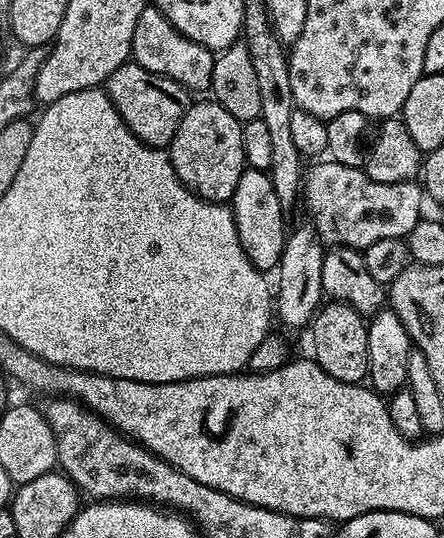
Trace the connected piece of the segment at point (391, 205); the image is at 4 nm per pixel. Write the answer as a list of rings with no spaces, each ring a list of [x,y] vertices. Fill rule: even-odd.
[[[331,159],[313,165],[305,172],[302,195],[312,215],[313,228],[326,245],[344,245],[362,251],[380,239],[405,238],[422,219],[424,192],[415,180],[377,183],[363,168],[348,167]]]

